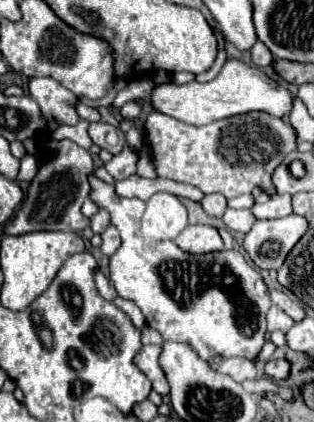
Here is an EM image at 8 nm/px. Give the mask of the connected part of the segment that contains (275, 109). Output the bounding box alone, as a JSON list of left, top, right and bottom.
[150,60,292,126]

